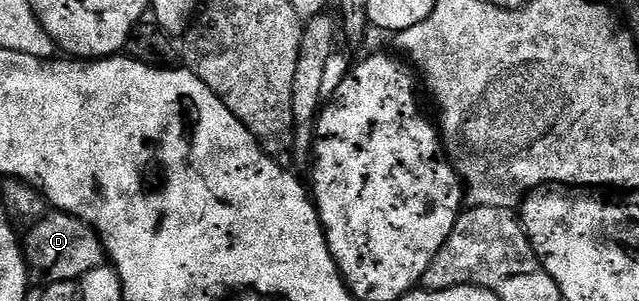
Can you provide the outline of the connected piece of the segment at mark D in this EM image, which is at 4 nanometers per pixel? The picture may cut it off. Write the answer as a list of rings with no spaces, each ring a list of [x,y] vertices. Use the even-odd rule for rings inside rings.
[[[48,212],[27,230],[30,231],[24,234],[24,253],[33,277],[42,284],[78,282],[107,261],[106,246],[98,231],[74,214]]]

